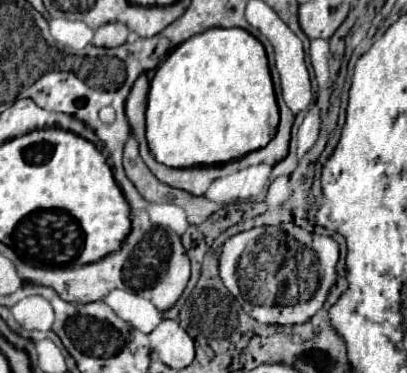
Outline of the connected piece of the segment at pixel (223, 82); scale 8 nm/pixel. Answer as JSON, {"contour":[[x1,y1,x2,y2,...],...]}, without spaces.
{"contour":[[213,27,177,45,157,67,147,95,147,143,153,157,175,169,221,165,265,147,279,125,279,107,261,41,245,29]]}

